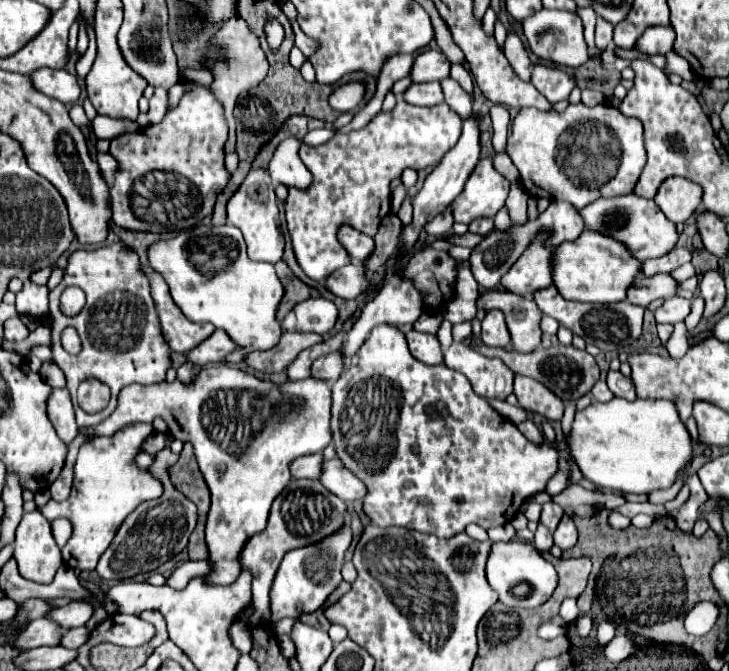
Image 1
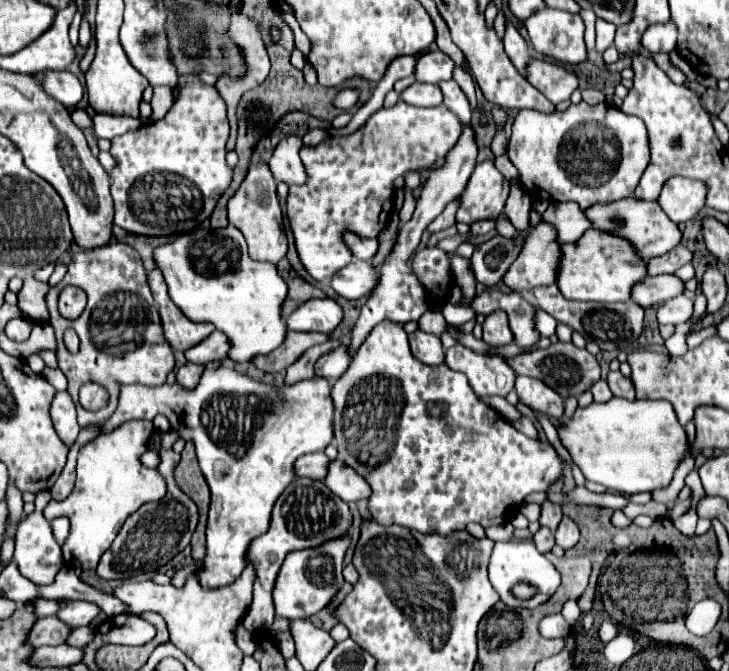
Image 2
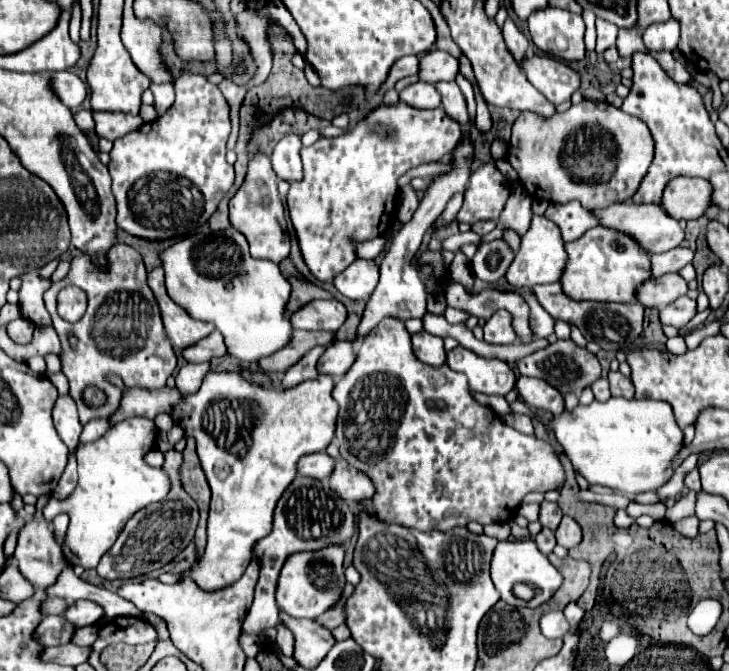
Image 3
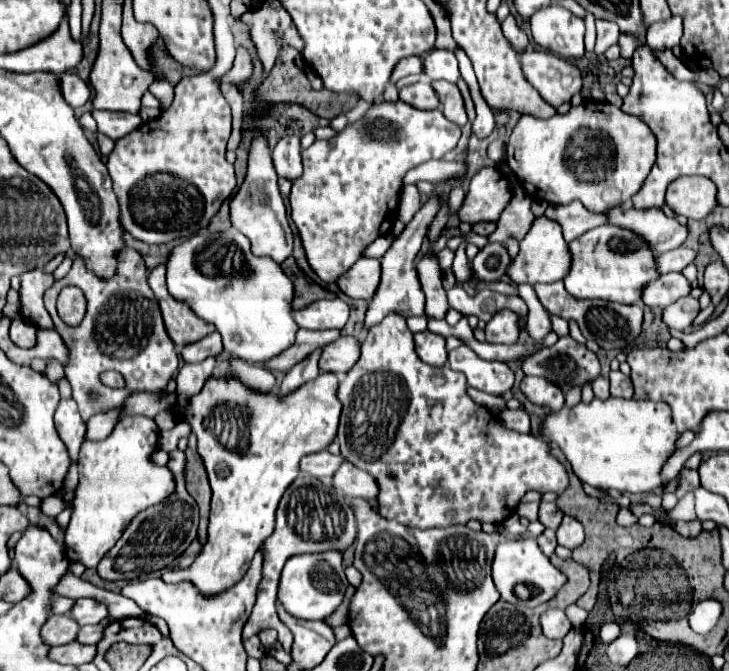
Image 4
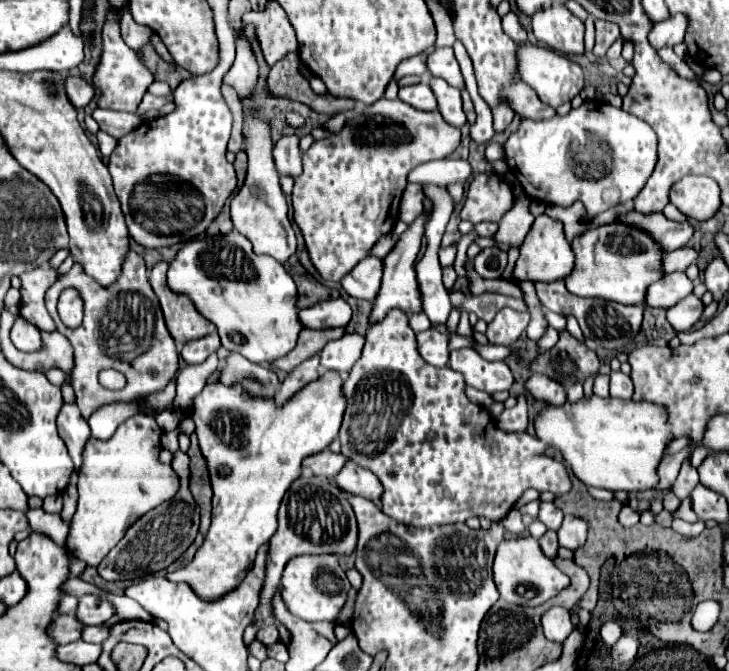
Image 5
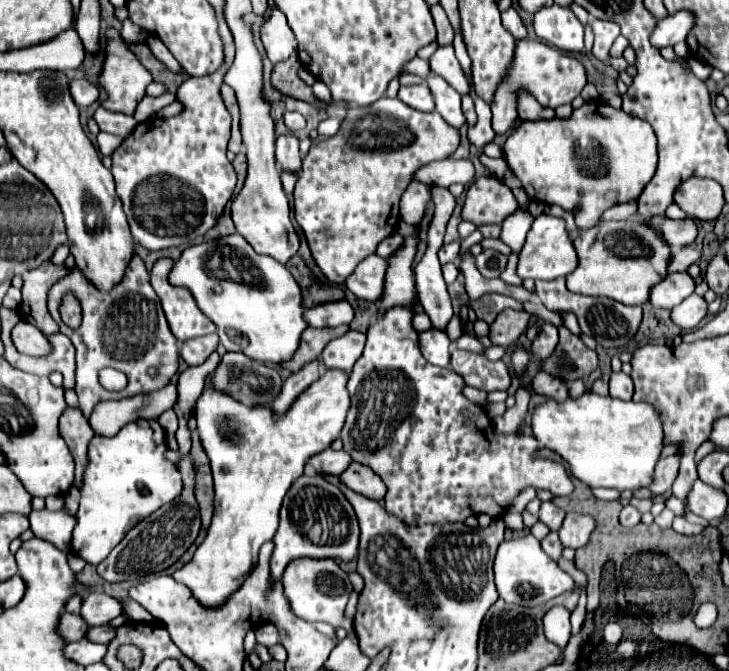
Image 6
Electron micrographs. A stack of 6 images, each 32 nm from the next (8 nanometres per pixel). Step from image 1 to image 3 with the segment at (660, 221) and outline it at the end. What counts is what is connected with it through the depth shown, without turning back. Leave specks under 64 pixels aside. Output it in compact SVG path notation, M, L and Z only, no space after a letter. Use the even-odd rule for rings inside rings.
M626 200L626 202L610 204L606 208L596 208L590 214L598 218L600 226L610 228L610 230L618 230L618 232L634 238L640 244L640 248L646 250L648 256L668 252L684 240L684 230L680 228L680 224L676 220L672 220L658 204L636 204L632 200Z

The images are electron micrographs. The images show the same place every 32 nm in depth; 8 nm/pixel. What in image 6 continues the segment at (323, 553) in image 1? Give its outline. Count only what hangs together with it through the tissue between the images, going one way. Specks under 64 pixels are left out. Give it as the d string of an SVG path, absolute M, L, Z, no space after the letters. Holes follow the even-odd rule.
M296 558L292 560L282 576L284 596L292 608L292 612L308 622L328 622L334 628L342 626L348 632L352 632L352 622L344 620L344 608L348 602L348 596L352 592L352 584L346 576L346 572L338 566L334 558Z

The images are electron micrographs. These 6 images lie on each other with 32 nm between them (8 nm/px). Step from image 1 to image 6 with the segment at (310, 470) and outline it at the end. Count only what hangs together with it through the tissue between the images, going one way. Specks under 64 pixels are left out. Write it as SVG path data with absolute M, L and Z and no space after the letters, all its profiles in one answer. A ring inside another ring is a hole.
M326 448L324 452L312 456L308 460L308 464L314 468L316 474L320 476L326 476L326 474L332 474L332 476L338 476L340 472L344 472L344 468L352 462L352 458L342 452L342 450L332 450L332 448Z

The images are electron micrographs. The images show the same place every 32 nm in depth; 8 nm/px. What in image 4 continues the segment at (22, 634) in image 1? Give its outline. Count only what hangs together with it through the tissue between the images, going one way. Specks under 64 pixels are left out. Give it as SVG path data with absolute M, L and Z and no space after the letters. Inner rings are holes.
M48 616L40 628L40 636L48 646L60 646L76 640L78 628L80 626L70 616Z

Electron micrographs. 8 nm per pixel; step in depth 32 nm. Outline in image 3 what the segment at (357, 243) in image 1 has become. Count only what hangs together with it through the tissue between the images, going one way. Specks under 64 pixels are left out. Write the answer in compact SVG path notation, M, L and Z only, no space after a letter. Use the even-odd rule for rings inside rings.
M374 238L374 240L368 240L368 242L360 242L356 246L356 254L358 258L364 258L364 260L374 260L384 248L384 240L380 238Z

